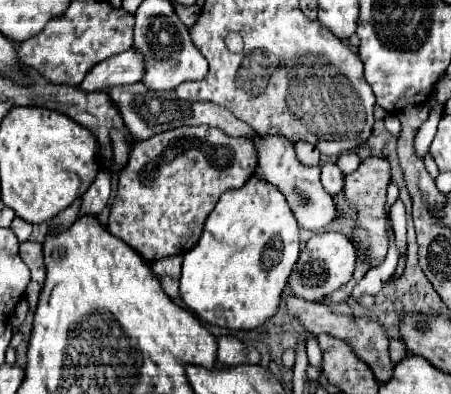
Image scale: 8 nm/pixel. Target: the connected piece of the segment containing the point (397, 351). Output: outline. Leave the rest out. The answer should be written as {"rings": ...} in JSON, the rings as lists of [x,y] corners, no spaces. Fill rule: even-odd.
{"rings":[[[390,338],[390,358],[392,358],[394,362],[398,362],[404,354],[406,354],[404,342],[398,340],[398,338]]]}

